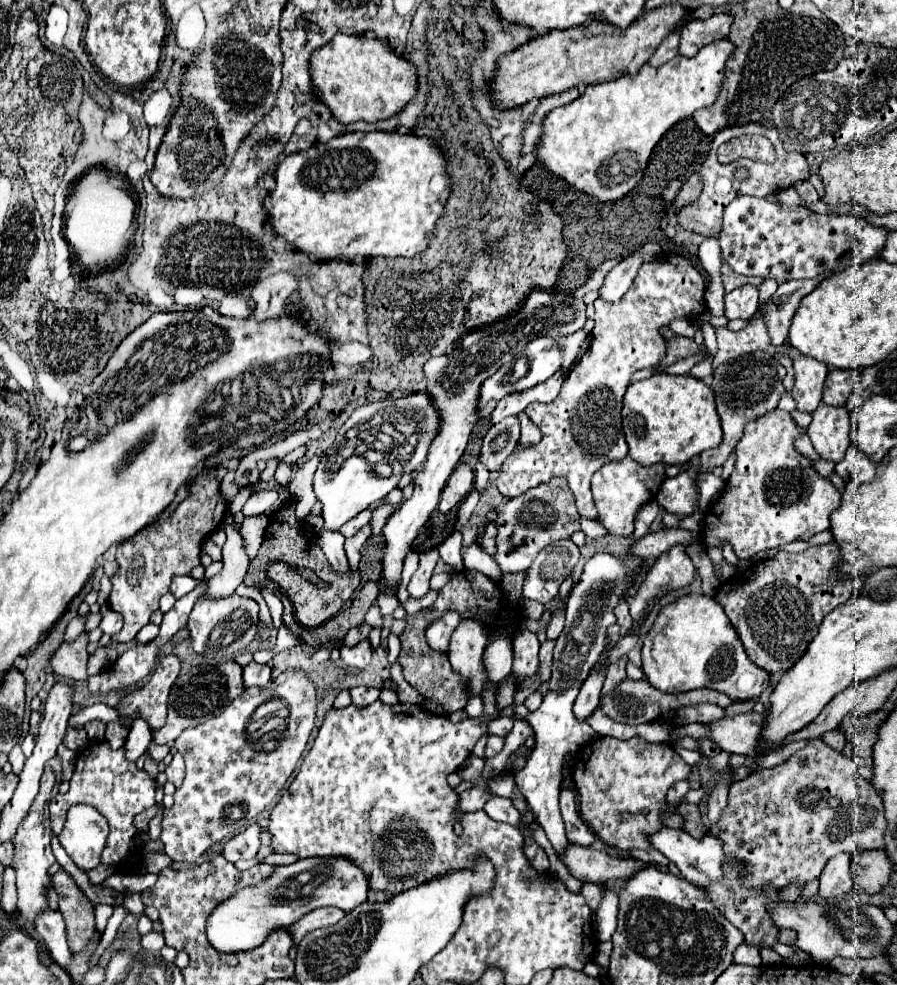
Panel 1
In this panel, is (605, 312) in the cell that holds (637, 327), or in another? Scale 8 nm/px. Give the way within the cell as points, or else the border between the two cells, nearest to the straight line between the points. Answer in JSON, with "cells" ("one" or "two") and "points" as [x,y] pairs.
{"cells":"one","points":[[622,316]]}

